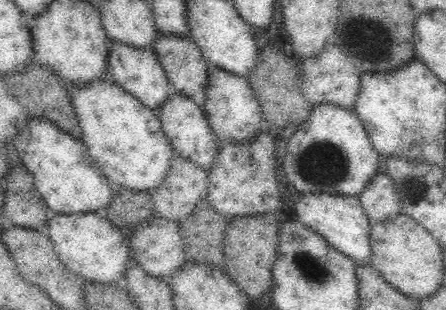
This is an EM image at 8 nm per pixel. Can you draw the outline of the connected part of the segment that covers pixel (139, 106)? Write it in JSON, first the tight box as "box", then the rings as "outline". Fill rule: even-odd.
{"box":[69,78,174,193],"outline":[[[110,78],[71,87],[69,91],[81,126],[83,135],[81,141],[102,169],[104,176],[110,181],[113,190],[116,193],[122,189],[152,192],[159,187],[166,178],[174,150],[167,135],[164,134],[158,111],[144,106],[136,97],[112,82]]]}

